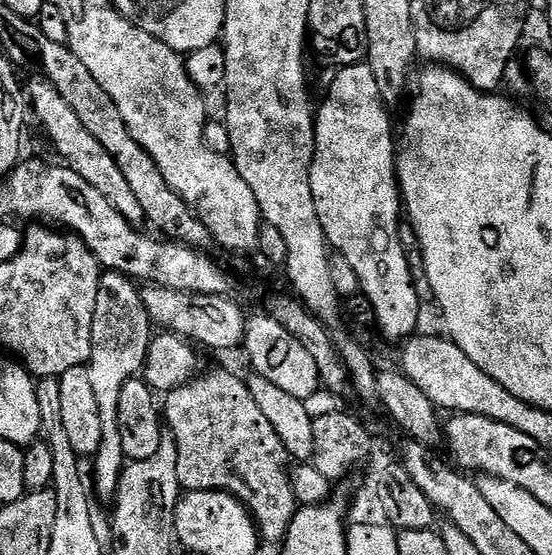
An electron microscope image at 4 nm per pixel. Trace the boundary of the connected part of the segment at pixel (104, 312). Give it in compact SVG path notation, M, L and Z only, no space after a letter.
M116 271L101 274L98 305L94 305L92 358L87 364L90 386L94 389L94 397L98 397L98 409L102 413L102 445L94 456L95 498L96 495L108 501L116 498L120 474L126 466L122 435L118 429L118 397L122 395L122 385L143 372L153 334L154 324L144 308L141 288L127 275L119 275Z

